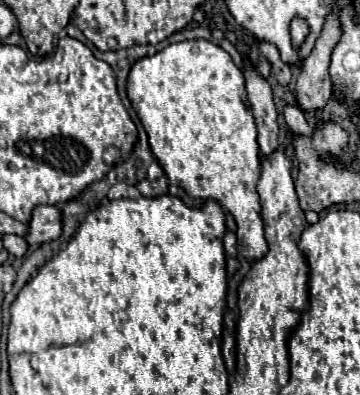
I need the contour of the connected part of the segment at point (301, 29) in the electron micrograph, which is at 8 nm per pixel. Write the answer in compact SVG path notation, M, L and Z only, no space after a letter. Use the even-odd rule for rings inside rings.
M294 19L290 27L292 27L292 39L294 39L294 45L298 47L298 45L304 41L304 37L308 35L308 25L306 25L304 19Z

